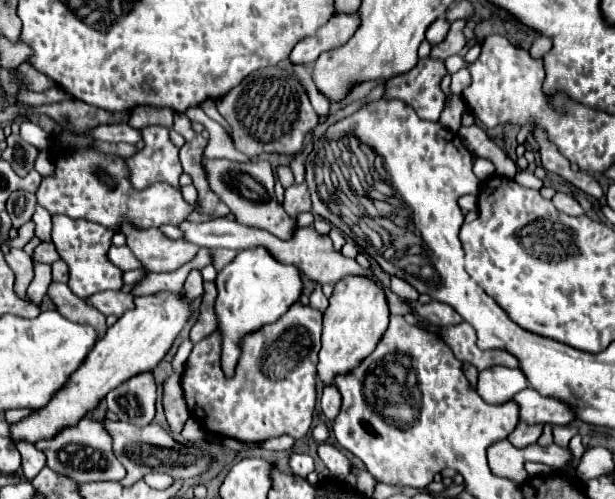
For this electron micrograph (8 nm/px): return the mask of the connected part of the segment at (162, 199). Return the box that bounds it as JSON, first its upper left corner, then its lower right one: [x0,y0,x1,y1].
[36,149,192,231]

